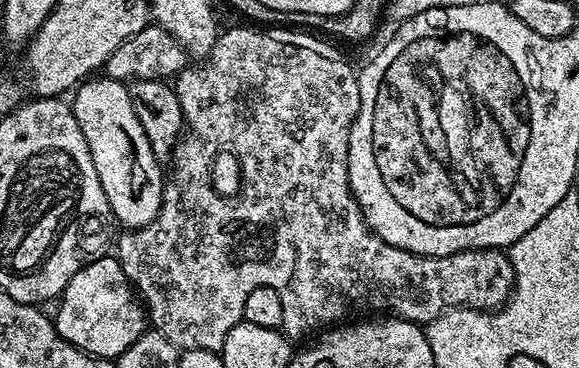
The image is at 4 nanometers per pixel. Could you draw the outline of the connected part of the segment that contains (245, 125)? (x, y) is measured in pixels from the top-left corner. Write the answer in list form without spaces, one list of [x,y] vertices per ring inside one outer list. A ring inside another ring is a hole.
[[[244,24],[248,26],[236,26],[233,30],[228,30],[217,37],[216,43],[212,45],[212,52],[207,60],[201,61],[199,64],[185,65],[184,69],[176,75],[174,79],[174,89],[178,96],[178,104],[182,108],[182,116],[184,117],[184,125],[186,127],[181,139],[176,144],[176,149],[172,152],[170,165],[172,165],[172,174],[170,170],[170,180],[164,184],[164,203],[158,212],[158,216],[150,224],[146,224],[140,230],[124,232],[124,235],[117,237],[114,242],[114,256],[122,264],[124,275],[128,277],[129,282],[138,291],[139,297],[142,299],[143,305],[146,307],[147,317],[150,319],[151,329],[156,330],[162,336],[166,336],[166,340],[170,340],[170,344],[174,344],[177,350],[183,352],[185,350],[214,350],[217,352],[223,351],[224,338],[230,332],[230,328],[234,328],[238,323],[244,321],[244,305],[246,304],[246,296],[250,296],[250,292],[254,292],[254,288],[274,288],[274,292],[278,292],[278,296],[282,300],[282,312],[284,313],[284,325],[282,333],[289,340],[297,340],[303,334],[315,335],[317,332],[323,331],[325,328],[331,328],[337,324],[343,323],[345,320],[351,319],[355,310],[384,310],[389,315],[402,318],[406,322],[414,322],[417,324],[427,324],[434,321],[445,310],[451,310],[458,306],[468,306],[471,310],[494,311],[502,307],[512,294],[512,288],[515,284],[514,268],[511,266],[509,255],[503,249],[493,248],[490,250],[463,250],[457,254],[450,256],[442,256],[441,258],[431,258],[430,256],[422,256],[421,254],[411,254],[397,246],[391,246],[381,240],[377,234],[373,234],[368,229],[368,224],[364,220],[364,214],[360,211],[360,206],[356,202],[356,198],[352,195],[352,190],[348,187],[348,141],[350,140],[350,128],[354,124],[354,120],[358,116],[358,108],[360,107],[360,79],[357,71],[352,71],[352,66],[348,62],[343,62],[340,59],[340,54],[331,46],[333,43],[319,42],[317,35],[312,32],[301,32],[296,28],[257,28],[252,24]],[[219,150],[233,150],[236,153],[236,158],[240,161],[240,174],[244,177],[244,187],[241,188],[240,194],[244,199],[241,202],[227,202],[222,195],[216,194],[216,190],[212,187],[212,161],[216,158],[216,153]]]

